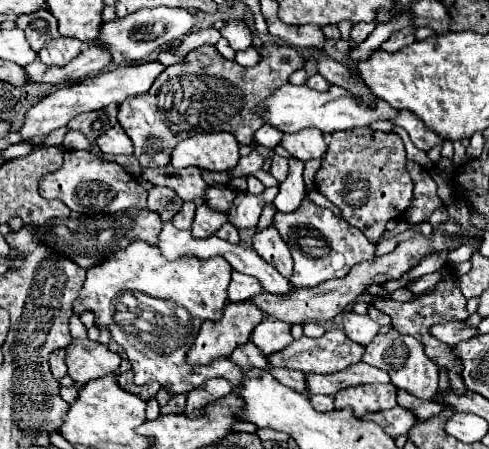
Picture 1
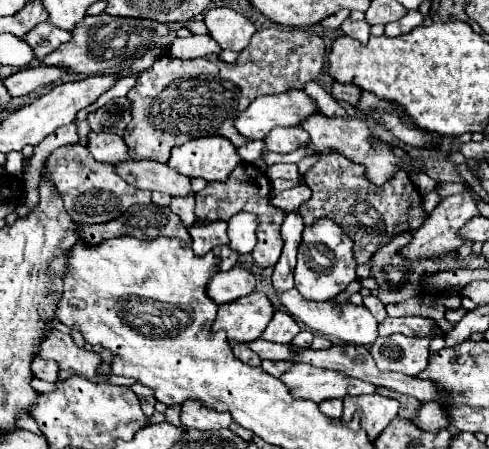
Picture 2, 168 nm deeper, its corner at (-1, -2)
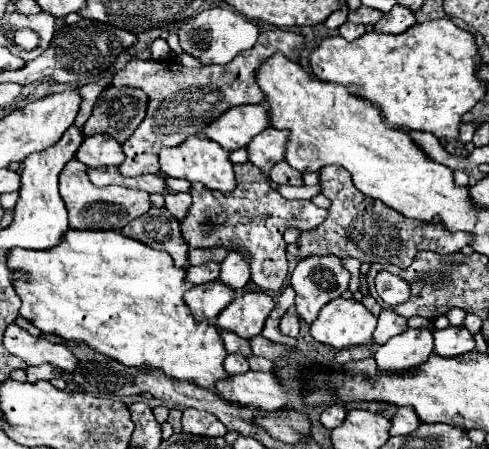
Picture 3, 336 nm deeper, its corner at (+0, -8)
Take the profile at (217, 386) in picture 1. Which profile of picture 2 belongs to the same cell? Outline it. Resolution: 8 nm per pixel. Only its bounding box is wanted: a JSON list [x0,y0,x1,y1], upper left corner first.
[180,400,232,430]

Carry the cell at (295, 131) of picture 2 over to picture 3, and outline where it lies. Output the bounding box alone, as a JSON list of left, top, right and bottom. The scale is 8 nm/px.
[247,128,289,180]

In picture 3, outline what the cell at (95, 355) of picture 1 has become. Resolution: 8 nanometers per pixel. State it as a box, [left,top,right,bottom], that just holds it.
[3,324,79,374]

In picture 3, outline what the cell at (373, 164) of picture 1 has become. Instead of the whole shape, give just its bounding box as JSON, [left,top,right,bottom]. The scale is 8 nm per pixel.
[287,166,471,268]

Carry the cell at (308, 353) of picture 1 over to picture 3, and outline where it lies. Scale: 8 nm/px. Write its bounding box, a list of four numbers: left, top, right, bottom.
[219,332,253,356]

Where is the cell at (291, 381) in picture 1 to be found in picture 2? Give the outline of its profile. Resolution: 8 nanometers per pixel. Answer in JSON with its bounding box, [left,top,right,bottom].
[262,360,292,378]

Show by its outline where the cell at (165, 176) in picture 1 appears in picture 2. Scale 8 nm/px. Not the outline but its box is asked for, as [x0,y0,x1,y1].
[116,160,190,196]

